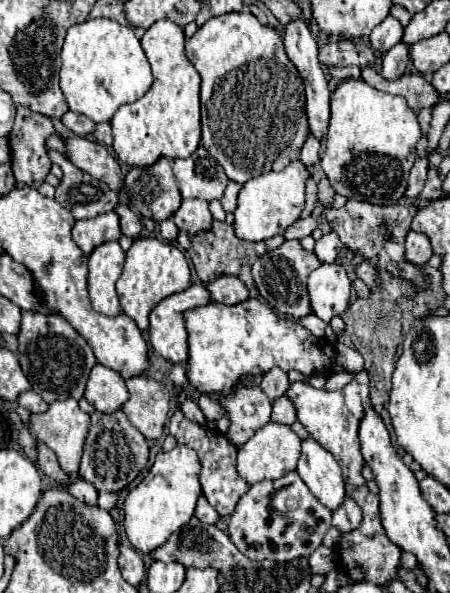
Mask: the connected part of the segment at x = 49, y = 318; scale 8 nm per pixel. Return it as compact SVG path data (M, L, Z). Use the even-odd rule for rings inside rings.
M23 311L19 331L19 363L33 391L41 395L43 401L51 403L63 401L67 397L81 399L87 377L97 359L91 345L87 345L87 341L61 315Z

